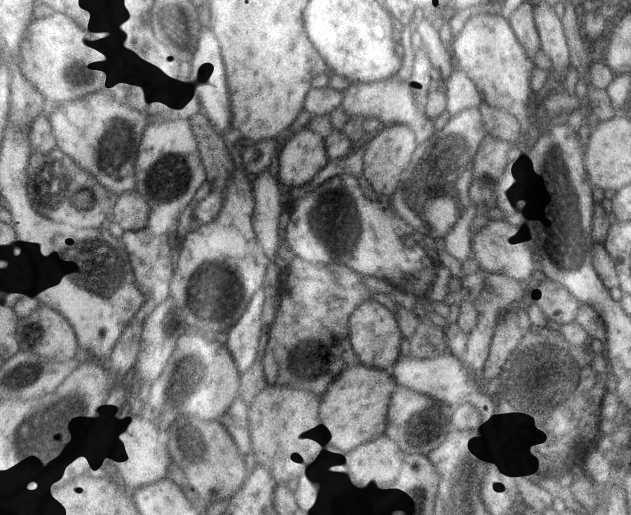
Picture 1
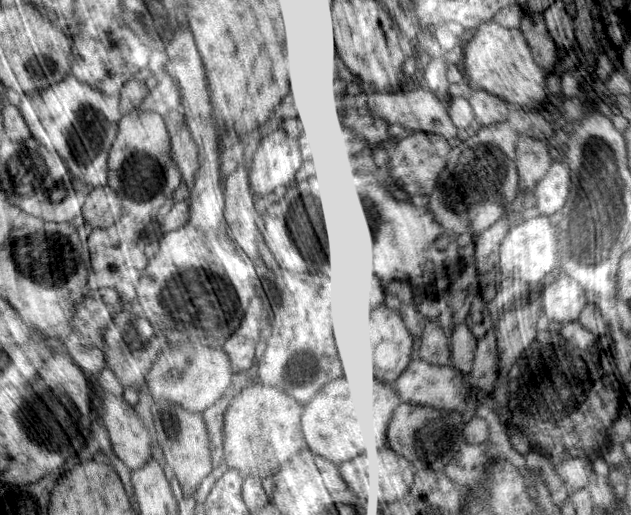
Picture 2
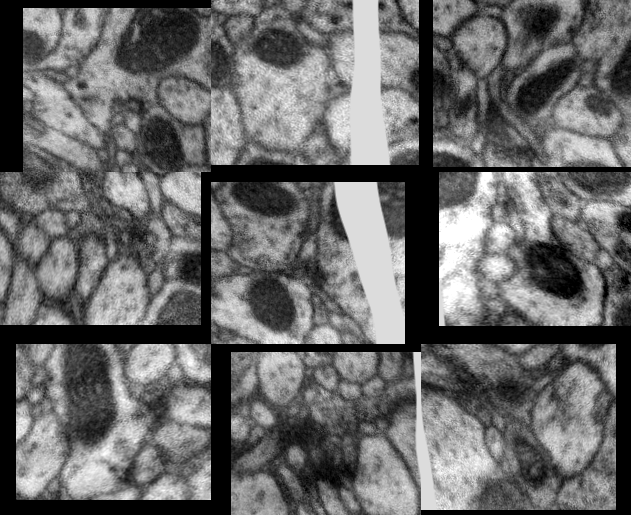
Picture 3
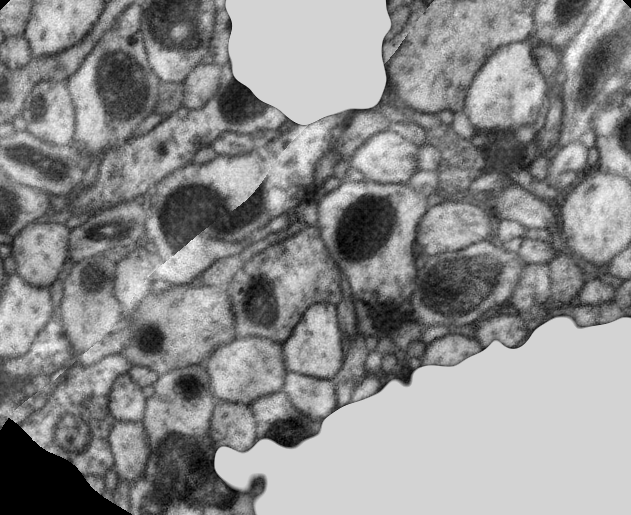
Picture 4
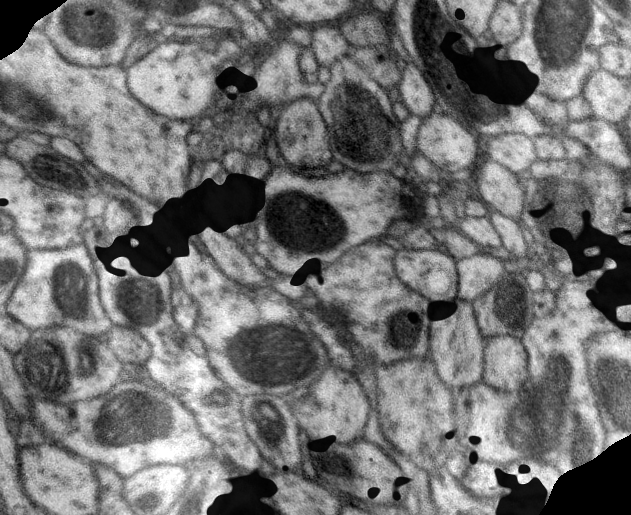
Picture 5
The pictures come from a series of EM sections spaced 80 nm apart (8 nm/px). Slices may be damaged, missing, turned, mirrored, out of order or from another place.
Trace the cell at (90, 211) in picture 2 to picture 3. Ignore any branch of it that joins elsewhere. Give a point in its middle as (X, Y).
(574, 239)

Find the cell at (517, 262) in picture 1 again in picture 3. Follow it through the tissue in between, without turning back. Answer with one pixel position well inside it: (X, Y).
(115, 304)

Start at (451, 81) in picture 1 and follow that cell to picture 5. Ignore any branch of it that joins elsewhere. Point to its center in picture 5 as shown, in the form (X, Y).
(329, 44)

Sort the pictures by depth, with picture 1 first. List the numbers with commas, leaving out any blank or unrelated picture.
1, 2, 5, 4, 3

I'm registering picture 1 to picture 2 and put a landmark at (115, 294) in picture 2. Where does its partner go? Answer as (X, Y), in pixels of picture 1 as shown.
(150, 297)

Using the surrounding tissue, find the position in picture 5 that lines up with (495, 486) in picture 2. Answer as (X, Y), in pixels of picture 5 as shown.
(579, 303)

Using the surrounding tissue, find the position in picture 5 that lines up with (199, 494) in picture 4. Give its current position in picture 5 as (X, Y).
(561, 404)

